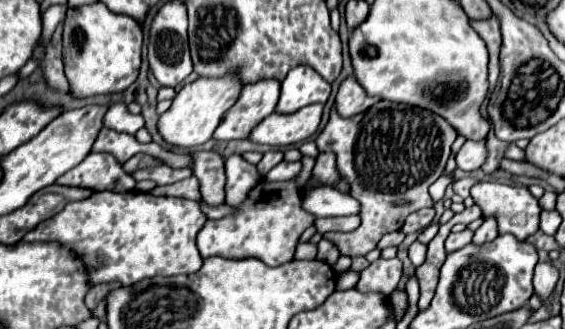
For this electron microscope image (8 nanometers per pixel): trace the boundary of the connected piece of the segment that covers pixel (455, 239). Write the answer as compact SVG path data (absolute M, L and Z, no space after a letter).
M465 228L465 230L463 230L463 232L459 232L459 234L451 232L451 234L449 234L449 238L445 240L445 248L447 248L447 252L461 250L463 246L467 246L467 244L471 242L471 238L473 238L473 232L471 232L469 228Z

